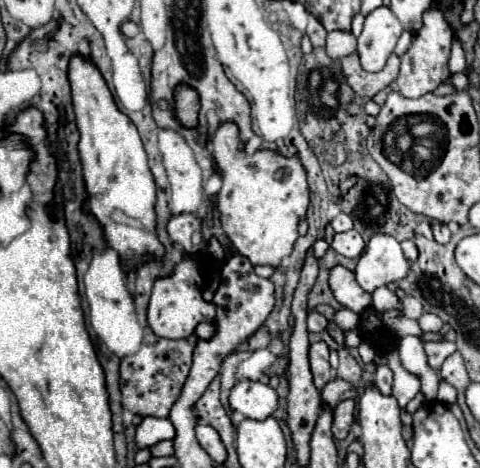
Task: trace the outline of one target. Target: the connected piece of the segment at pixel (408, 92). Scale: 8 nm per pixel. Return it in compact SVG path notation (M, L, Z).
M431 8L429 12L425 12L423 28L415 32L411 48L401 56L399 76L395 80L399 84L399 92L405 98L419 98L427 92L433 92L441 82L445 82L449 78L447 62L449 62L449 54L451 54L451 42L453 42L453 32L451 32L451 26L447 24L443 12L437 8Z

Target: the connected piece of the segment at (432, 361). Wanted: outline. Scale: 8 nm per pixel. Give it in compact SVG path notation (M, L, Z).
M443 340L443 342L425 342L425 354L427 354L427 360L429 360L429 366L437 372L443 364L443 360L453 354L457 350L455 342Z

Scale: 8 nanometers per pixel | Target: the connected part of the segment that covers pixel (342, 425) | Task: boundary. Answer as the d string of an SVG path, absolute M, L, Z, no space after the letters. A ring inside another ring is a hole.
M343 400L341 404L337 404L337 408L333 410L333 436L337 440L343 440L349 434L353 420L355 420L355 400Z

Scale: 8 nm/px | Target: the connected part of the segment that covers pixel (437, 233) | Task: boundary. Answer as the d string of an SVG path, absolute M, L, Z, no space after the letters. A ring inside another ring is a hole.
M433 222L433 236L439 244L447 244L449 238L451 238L451 230L445 226L445 224L439 224L439 222Z

